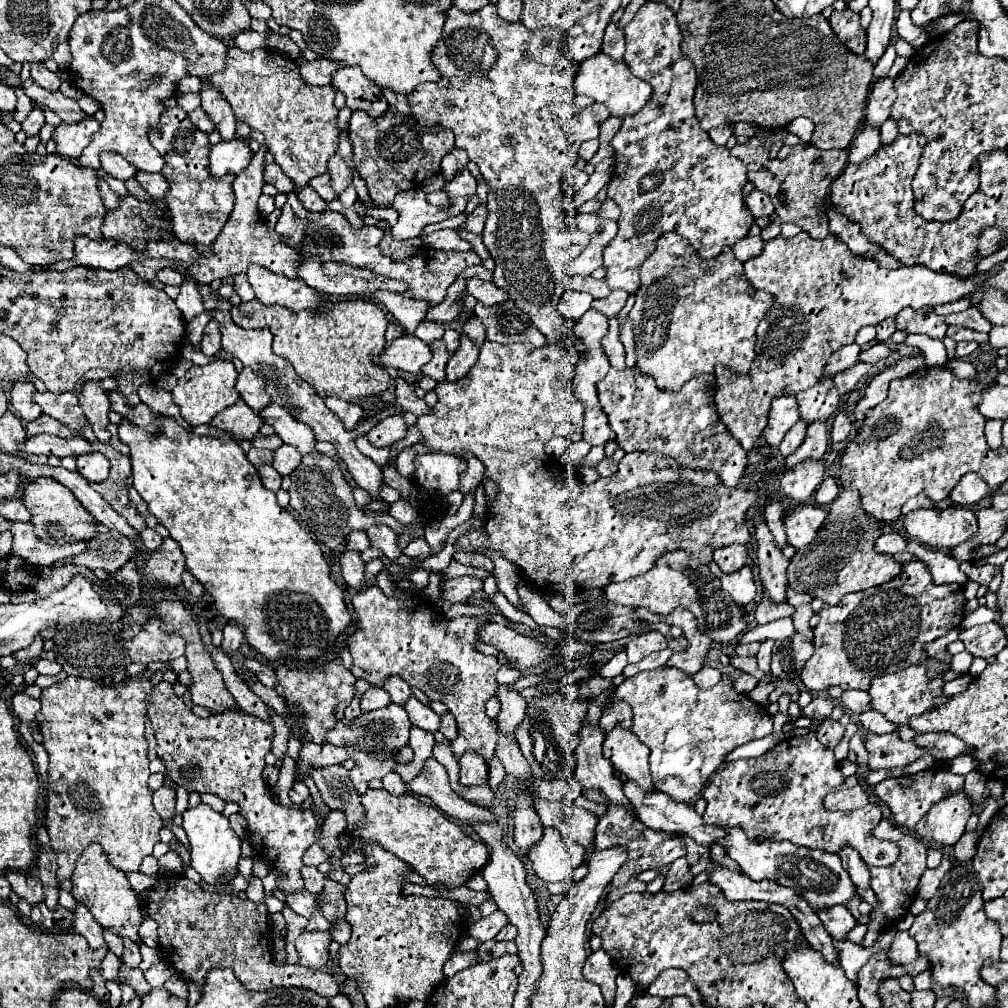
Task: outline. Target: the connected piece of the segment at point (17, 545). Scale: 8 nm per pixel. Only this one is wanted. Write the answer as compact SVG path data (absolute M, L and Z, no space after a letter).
M15 521L11 527L13 533L13 553L19 555L23 561L27 561L33 567L45 567L55 561L63 561L69 557L75 557L77 553L83 553L87 549L87 543L69 543L63 547L53 547L49 543L43 543L35 537L33 527L29 523Z

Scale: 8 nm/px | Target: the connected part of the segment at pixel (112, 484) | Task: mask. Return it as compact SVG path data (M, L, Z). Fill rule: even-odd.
M109 451L105 453L111 461L111 471L109 477L100 483L89 482L89 485L121 515L125 517L125 521L129 525L133 525L135 531L143 531L145 519L135 511L135 507L131 505L129 497L127 497L127 489L129 489L129 481L131 481L131 463L129 457L117 453L117 451Z

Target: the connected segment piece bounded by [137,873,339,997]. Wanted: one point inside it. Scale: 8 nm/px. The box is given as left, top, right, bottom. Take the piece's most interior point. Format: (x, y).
(198, 930)

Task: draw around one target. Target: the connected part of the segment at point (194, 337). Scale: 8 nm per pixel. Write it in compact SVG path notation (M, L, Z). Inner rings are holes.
M203 311L203 313L199 313L197 317L193 317L193 319L187 323L187 339L189 339L195 347L201 345L201 333L203 333L203 327L207 325L209 319L211 319L211 315L209 315L207 311Z

